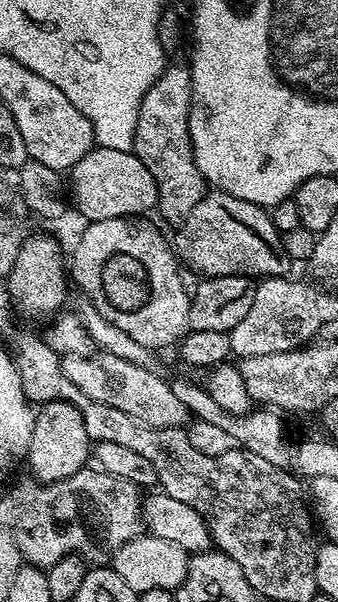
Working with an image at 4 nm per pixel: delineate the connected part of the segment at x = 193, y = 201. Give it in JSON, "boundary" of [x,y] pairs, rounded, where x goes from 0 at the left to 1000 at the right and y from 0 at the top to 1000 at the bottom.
{"boundary":[[[506,101],[485,110],[479,121],[453,135],[441,154],[417,168],[417,181],[405,188],[405,214],[399,216],[396,252],[402,261],[453,287],[453,301],[464,301],[470,316],[470,344],[541,344],[562,347],[601,332],[618,316],[618,306],[601,299],[595,281],[571,261],[565,229],[559,228],[559,188],[565,186],[565,106],[553,101]]]}

